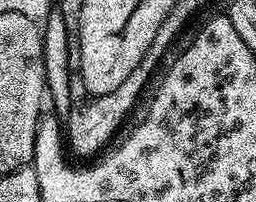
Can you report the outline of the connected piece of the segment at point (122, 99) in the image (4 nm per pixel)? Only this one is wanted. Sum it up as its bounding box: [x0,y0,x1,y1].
[65,52,160,160]

